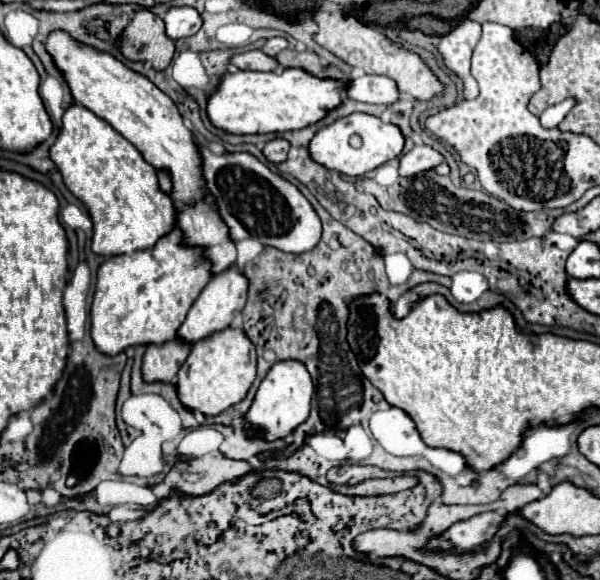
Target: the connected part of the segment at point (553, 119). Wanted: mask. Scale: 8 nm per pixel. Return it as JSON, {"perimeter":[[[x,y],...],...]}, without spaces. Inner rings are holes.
{"perimeter":[[[568,98],[568,100],[564,100],[564,102],[556,104],[556,106],[546,108],[546,110],[542,112],[542,116],[540,116],[542,126],[544,126],[544,128],[554,128],[554,126],[558,126],[560,120],[568,114],[568,110],[570,110],[572,106],[574,106],[574,100]]]}

